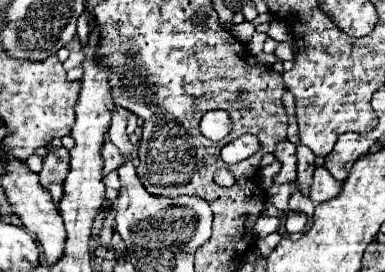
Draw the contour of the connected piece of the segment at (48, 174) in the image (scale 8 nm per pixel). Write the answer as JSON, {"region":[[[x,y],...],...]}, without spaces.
{"region":[[[65,147],[51,149],[43,157],[43,169],[39,173],[39,179],[41,185],[45,185],[51,191],[55,203],[59,203],[63,197],[63,183],[67,173],[69,173],[69,149]]]}

